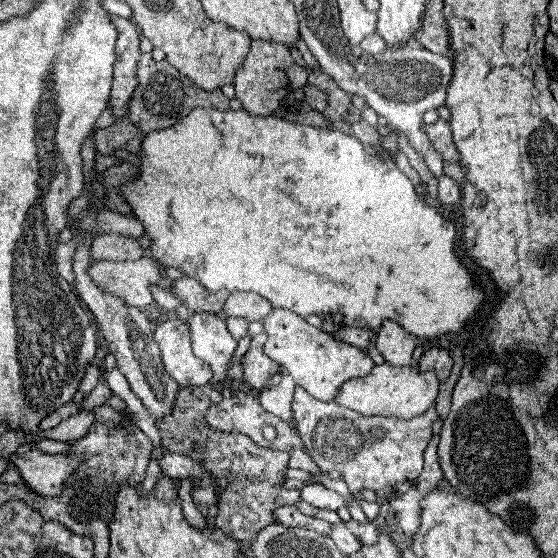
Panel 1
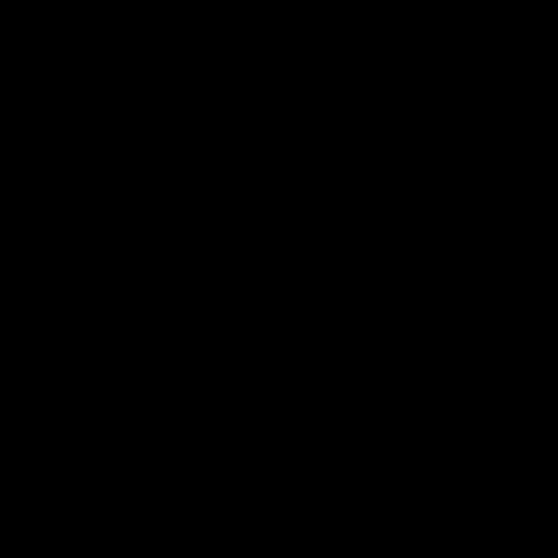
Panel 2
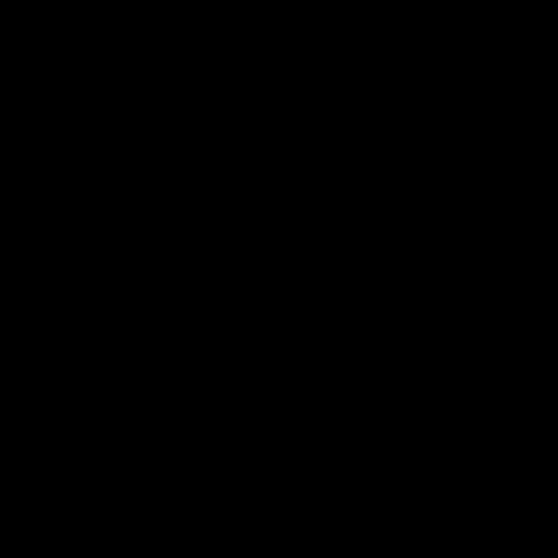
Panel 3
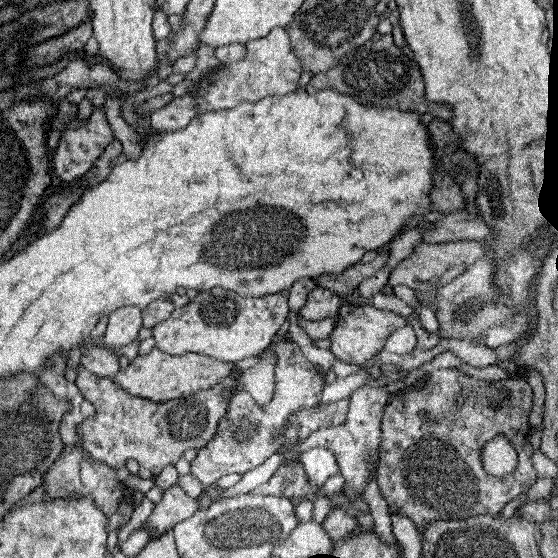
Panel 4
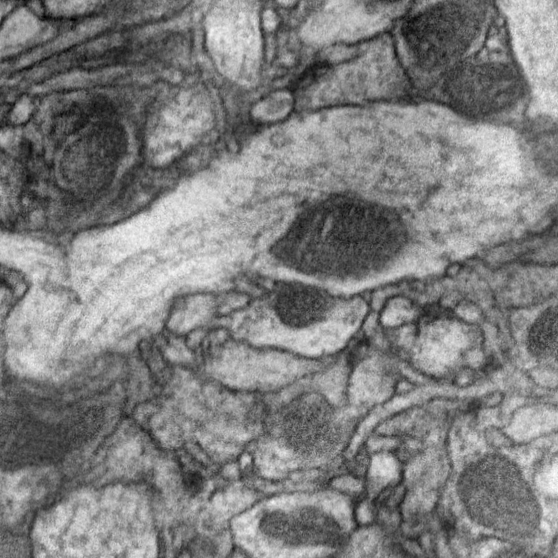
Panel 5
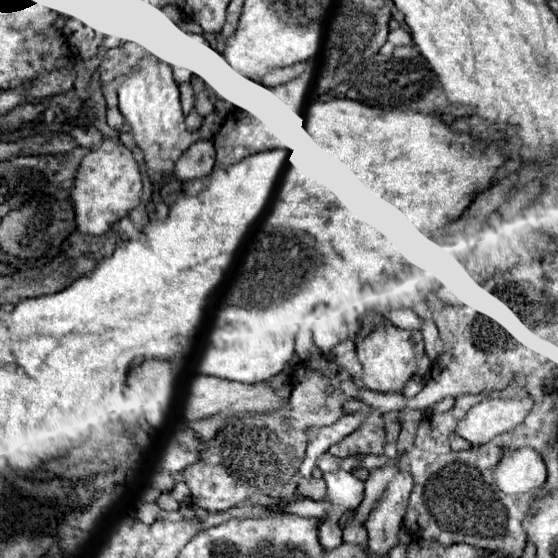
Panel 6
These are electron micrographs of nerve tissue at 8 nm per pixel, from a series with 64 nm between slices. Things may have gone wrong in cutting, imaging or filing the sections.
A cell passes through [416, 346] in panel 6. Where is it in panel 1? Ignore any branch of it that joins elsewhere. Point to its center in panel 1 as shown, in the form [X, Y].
[172, 337]

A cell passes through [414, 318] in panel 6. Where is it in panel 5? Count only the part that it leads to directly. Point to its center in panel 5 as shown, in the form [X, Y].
[468, 311]

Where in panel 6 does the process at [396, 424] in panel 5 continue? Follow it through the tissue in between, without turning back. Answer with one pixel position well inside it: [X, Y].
[369, 439]

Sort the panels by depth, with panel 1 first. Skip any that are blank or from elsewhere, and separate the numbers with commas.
1, 4, 5, 6

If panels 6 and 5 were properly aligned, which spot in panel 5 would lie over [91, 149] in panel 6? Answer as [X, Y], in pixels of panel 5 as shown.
[169, 83]

